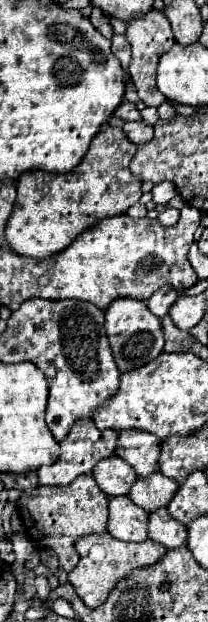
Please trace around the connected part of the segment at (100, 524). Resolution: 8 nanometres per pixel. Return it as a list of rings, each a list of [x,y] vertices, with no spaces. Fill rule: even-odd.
[[[91,475],[75,479],[69,487],[37,487],[29,493],[23,493],[19,499],[19,515],[23,519],[25,531],[39,547],[49,547],[59,557],[59,567],[69,573],[79,563],[79,553],[75,551],[75,541],[85,535],[99,535],[107,531],[107,505],[109,499],[97,487]]]

